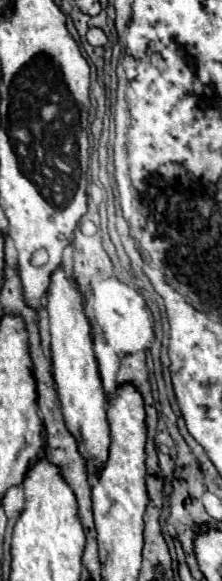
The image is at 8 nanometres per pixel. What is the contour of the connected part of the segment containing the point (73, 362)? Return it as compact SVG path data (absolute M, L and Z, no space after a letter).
M54 271L48 293L48 319L50 319L50 345L54 361L54 381L58 385L58 399L68 431L78 443L78 453L86 461L88 471L98 473L108 459L110 449L110 425L106 419L106 393L98 375L98 363L92 349L90 323L84 315L82 295L72 279L66 279L64 271Z

